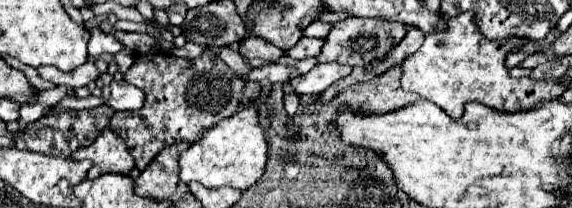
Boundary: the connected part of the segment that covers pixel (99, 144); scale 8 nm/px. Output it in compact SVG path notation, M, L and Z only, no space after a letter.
M109 128L103 130L91 146L85 146L81 150L75 150L71 154L73 160L83 160L89 158L93 162L91 170L87 172L87 178L97 178L105 172L115 172L115 174L129 174L131 168L135 166L131 154L125 148L125 142L121 142L119 136L115 136Z

